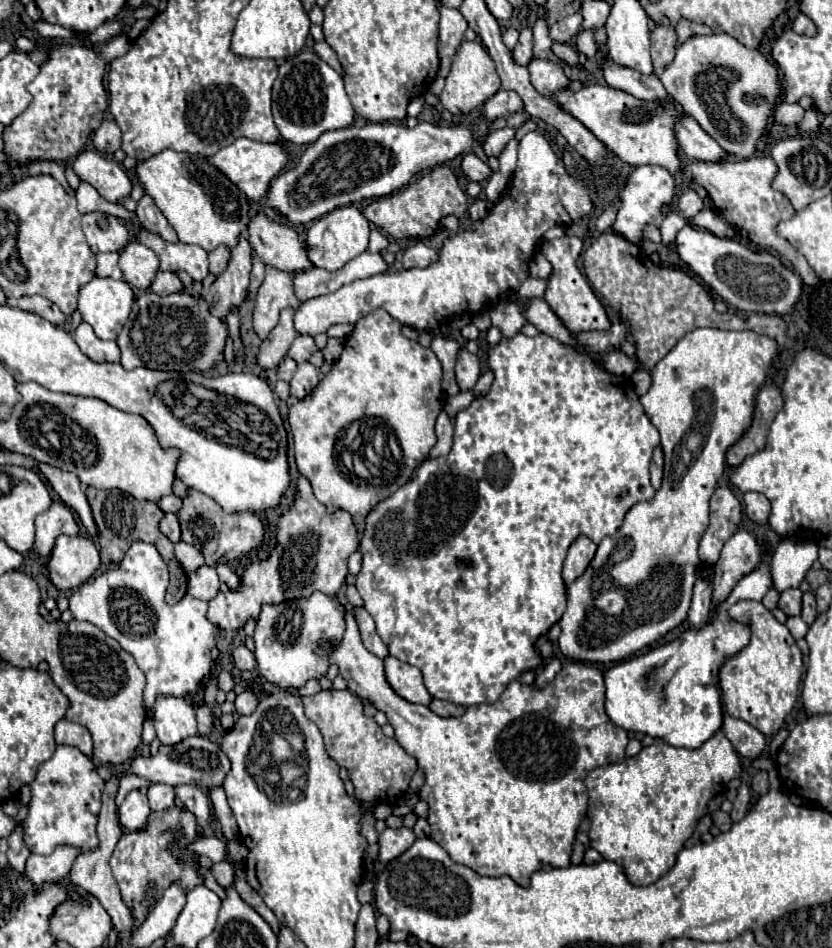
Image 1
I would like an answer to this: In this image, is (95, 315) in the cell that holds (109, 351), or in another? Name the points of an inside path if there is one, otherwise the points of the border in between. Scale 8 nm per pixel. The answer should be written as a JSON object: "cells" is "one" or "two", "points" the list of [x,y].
{"cells":"two","points":[[83,320],[92,326],[94,333],[96,333],[96,335],[100,339],[103,339],[104,341],[117,340]]}

